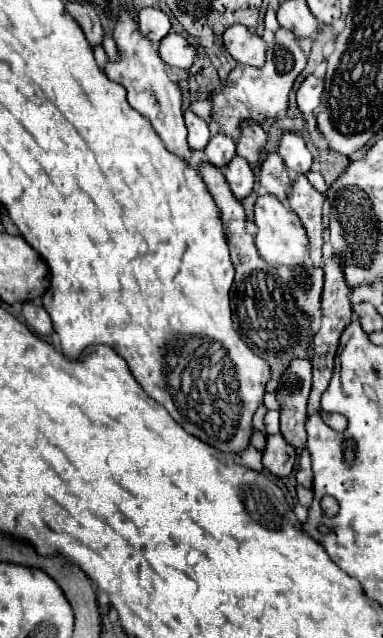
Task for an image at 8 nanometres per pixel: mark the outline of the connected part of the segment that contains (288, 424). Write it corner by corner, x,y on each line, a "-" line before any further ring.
291,359
287,371
283,371
279,389
275,391
281,405
281,435
289,445
305,443
307,399
311,389
311,361

